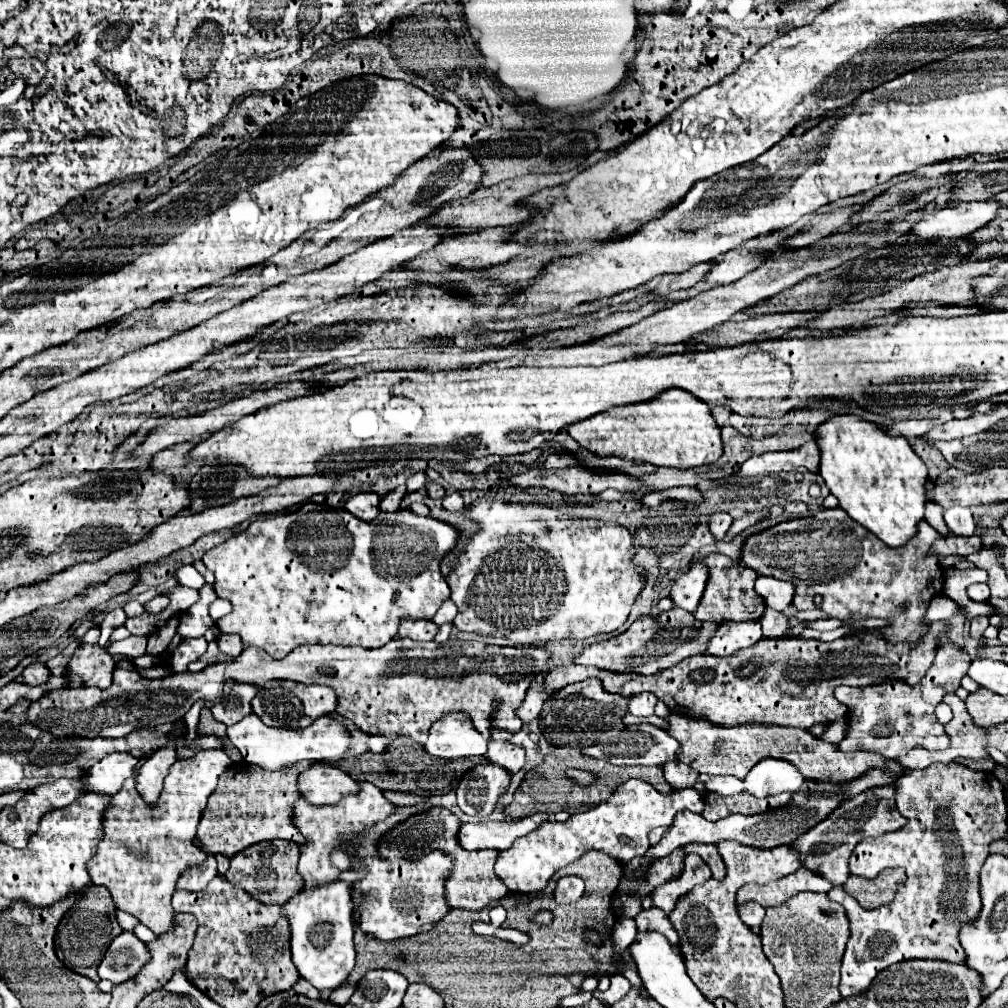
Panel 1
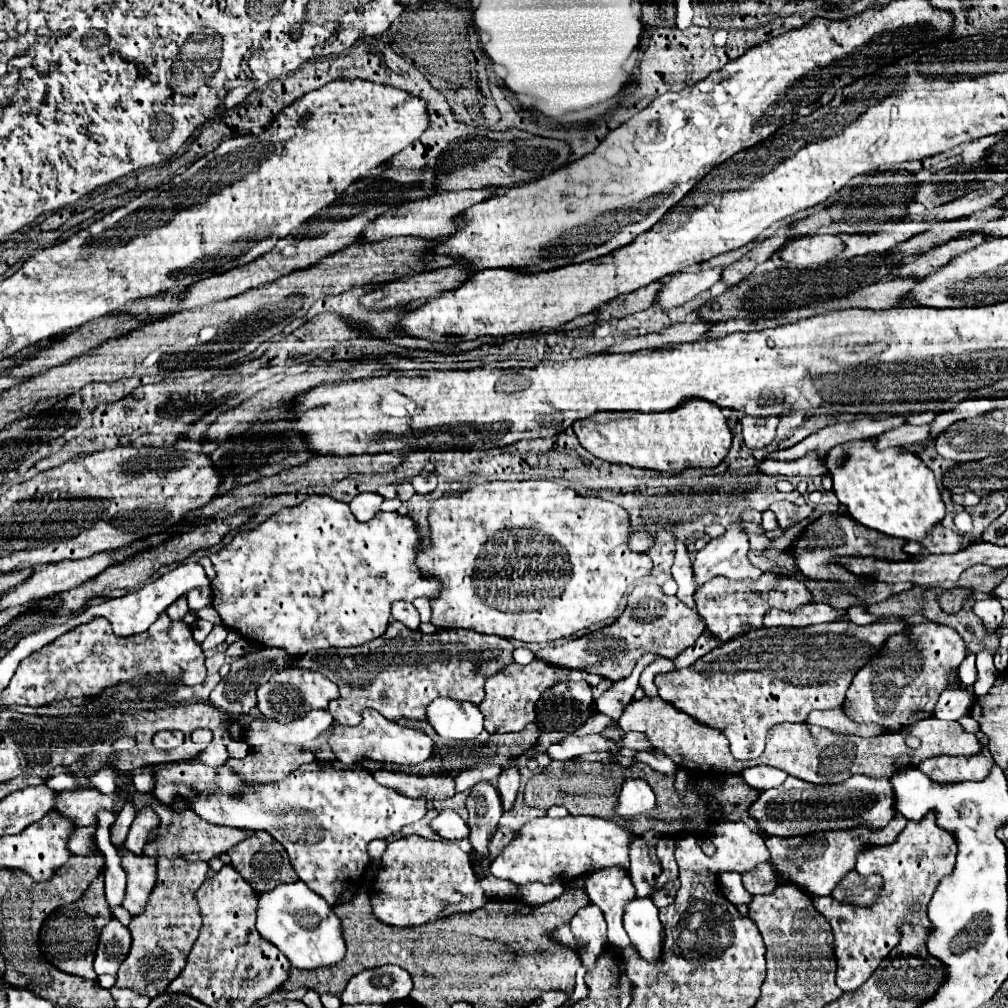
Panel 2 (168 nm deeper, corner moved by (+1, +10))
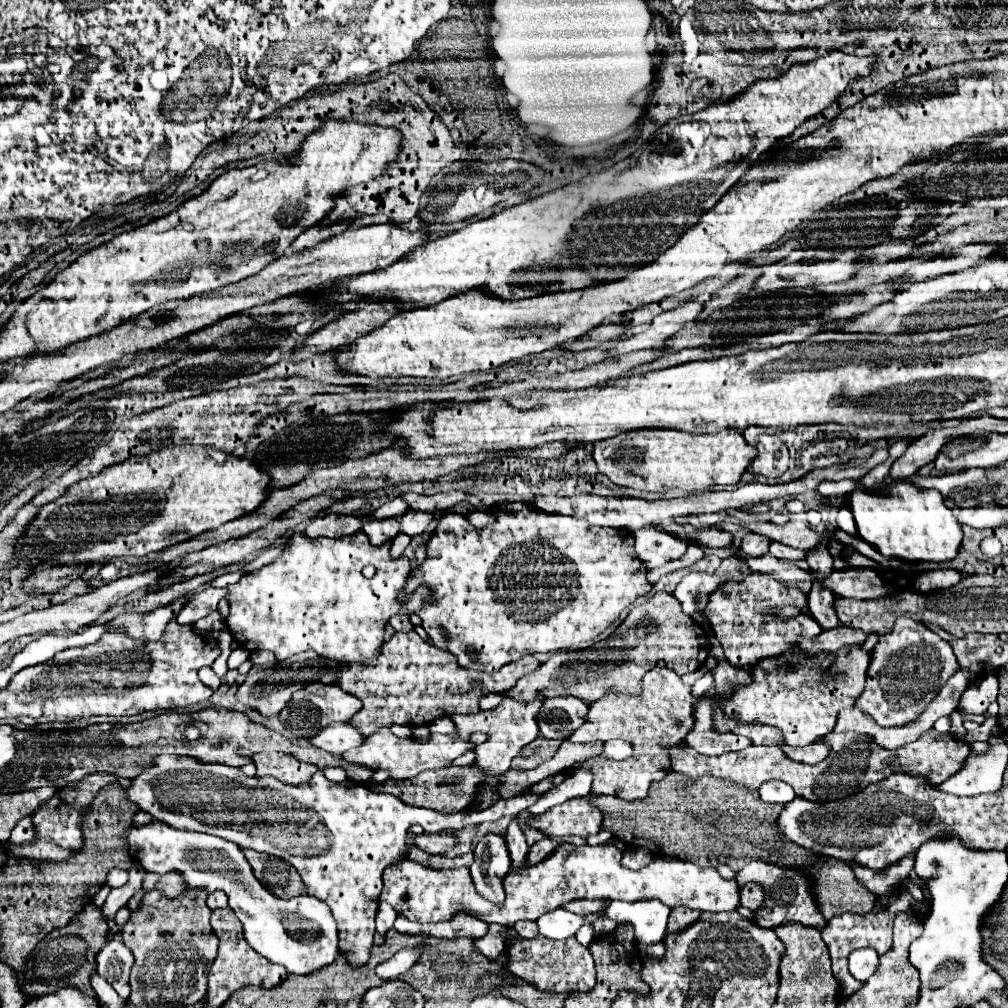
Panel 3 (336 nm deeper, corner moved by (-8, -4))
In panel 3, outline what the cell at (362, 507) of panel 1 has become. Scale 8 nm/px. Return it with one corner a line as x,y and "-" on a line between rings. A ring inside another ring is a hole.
368,520
362,526
362,532
368,536
370,544
386,544
386,540
394,540
400,534
400,520

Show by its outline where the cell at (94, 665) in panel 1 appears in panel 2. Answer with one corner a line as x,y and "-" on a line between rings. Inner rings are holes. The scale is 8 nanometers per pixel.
161,614
145,634
117,638
105,618
93,618
89,624
81,624
55,638
53,644
37,650
37,706
61,698
91,696
117,682
131,682
157,672
167,674
169,680
181,680
187,686
205,680
205,654
193,640
191,626
171,622
167,614

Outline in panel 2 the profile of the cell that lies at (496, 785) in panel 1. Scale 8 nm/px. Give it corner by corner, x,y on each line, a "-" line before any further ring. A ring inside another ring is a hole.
483,780
471,788
471,792
467,796
467,812
469,812
467,822
471,828
469,840
471,840
471,846
475,848
475,852
479,854
473,860
475,874
481,878
483,870
479,868
479,858
487,852
487,844
497,830
499,816
503,814
501,794
497,794
497,788
489,780

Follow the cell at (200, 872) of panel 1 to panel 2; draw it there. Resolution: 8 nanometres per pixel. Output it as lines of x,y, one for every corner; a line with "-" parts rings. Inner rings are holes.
183,858
157,860
157,886
145,906
145,912
133,916
129,930
133,936
131,952
117,972
117,988
133,988
141,996
157,996
185,966
185,958
199,936
201,914
195,892
207,878
207,862
185,862

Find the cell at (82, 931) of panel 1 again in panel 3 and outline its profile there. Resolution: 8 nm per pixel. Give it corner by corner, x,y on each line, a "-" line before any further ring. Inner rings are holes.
88,902
68,926
50,932
42,942
38,942
38,946
30,952
22,974
16,970
18,984
22,984
22,994
30,998
58,992
64,986
78,986
82,992
94,996
94,990
90,988
90,974
96,968
98,950
106,944
106,932
108,922
102,918
102,910
-
78,934
84,934
84,938
80,938

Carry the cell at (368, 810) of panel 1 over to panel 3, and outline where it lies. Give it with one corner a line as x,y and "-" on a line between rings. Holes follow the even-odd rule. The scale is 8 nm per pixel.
162,754
154,758
154,766
146,768
140,776
130,780
130,784
126,786
126,796
140,810
152,814
154,820
166,822
172,828
214,834
232,840
242,848
252,848
290,862
302,876
308,894
330,906
338,922
338,930
342,932
338,942
340,954
348,960
348,964
352,964
352,968
360,968
370,960
372,952
374,916
378,910
378,896
382,892
382,872
388,866
404,860
406,832
410,826
420,824
428,834
456,832
464,826
514,817
534,804
541,795
526,792
508,799
501,798
485,810
464,810
452,818
452,814
440,814
426,808
408,806
396,796
374,792
358,782
348,780
344,784
332,784
322,770
318,770
308,782
286,784
268,776
246,776
240,768
232,768
226,764
204,764
190,756

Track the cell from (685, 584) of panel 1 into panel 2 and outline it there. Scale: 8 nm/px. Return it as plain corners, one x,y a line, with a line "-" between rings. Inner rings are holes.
729,526
723,536
711,540
703,550
697,552
693,562
693,580
697,586
701,586
717,574
731,580
759,578
761,570
749,564
747,550
749,542
743,526

